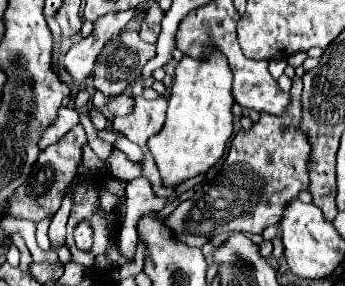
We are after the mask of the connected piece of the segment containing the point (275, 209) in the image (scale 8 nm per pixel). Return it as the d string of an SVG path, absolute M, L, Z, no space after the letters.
M292 79L290 89L290 103L284 115L266 115L260 113L260 121L254 123L250 129L240 129L230 145L228 157L222 165L222 171L208 183L204 183L194 197L182 201L176 211L168 215L168 225L174 229L176 239L184 241L190 247L202 247L214 235L226 231L244 231L244 233L262 233L268 225L276 225L280 221L280 211L284 203L298 197L302 189L308 189L308 139L304 139L300 131L300 93L302 93L302 79Z

